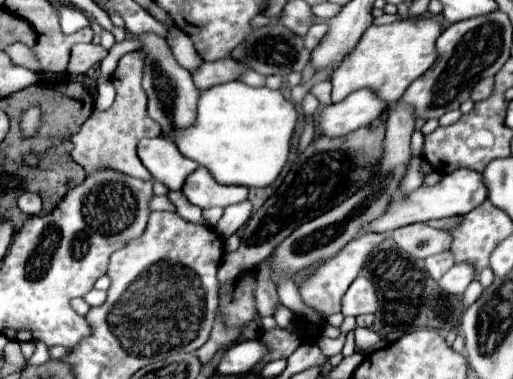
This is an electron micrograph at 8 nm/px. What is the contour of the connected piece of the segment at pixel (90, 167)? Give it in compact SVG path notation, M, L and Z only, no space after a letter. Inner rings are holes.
M129 52L121 56L111 82L117 90L115 102L107 112L93 112L89 120L83 124L83 128L71 138L73 150L71 158L83 166L85 174L93 174L95 170L119 170L121 174L153 180L149 170L143 166L143 162L137 156L137 144L141 138L155 138L161 134L161 128L155 120L147 116L147 96L141 88L143 78L143 54Z

